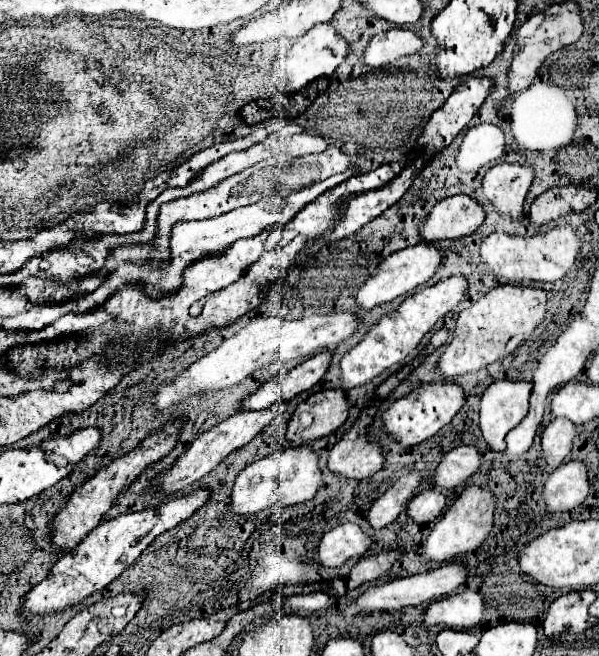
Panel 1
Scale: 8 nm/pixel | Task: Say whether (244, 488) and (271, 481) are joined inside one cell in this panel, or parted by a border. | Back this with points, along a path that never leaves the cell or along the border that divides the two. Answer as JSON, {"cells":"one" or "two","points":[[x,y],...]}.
{"cells":"one","points":[[266,485]]}

